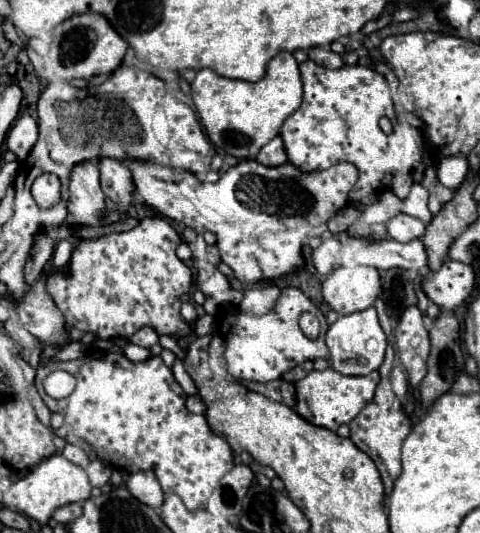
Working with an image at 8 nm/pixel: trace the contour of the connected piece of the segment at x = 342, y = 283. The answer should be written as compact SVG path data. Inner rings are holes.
M335 267L323 281L323 301L341 315L363 311L382 293L375 267Z

